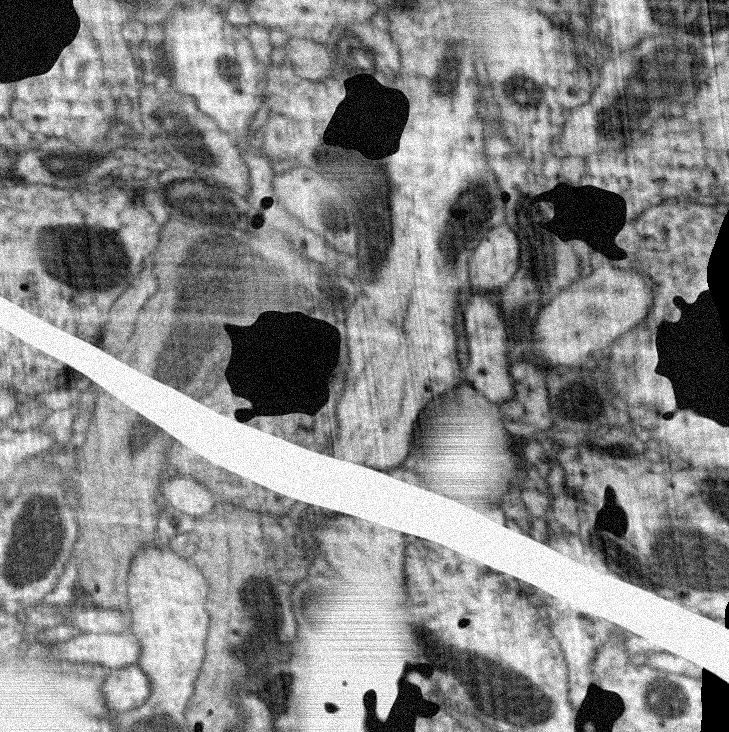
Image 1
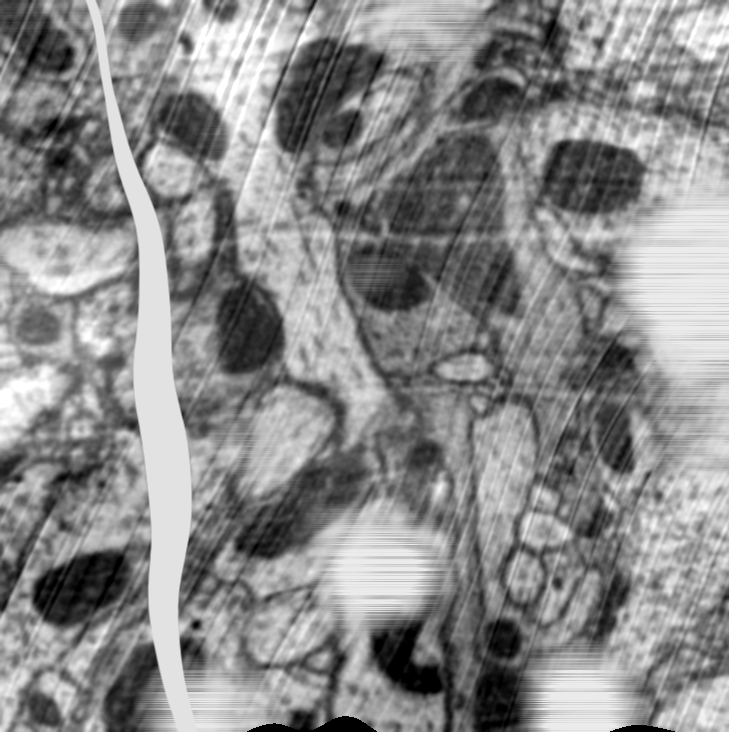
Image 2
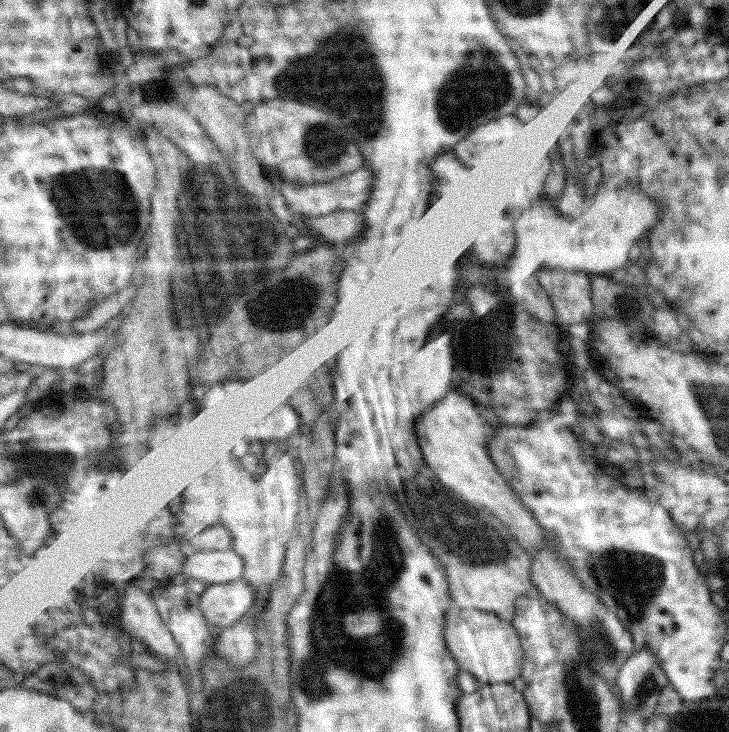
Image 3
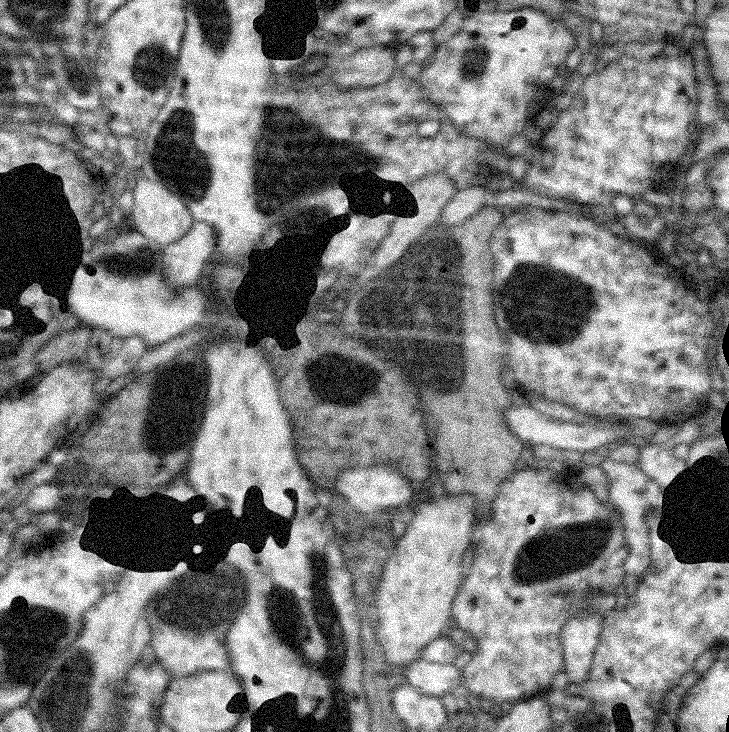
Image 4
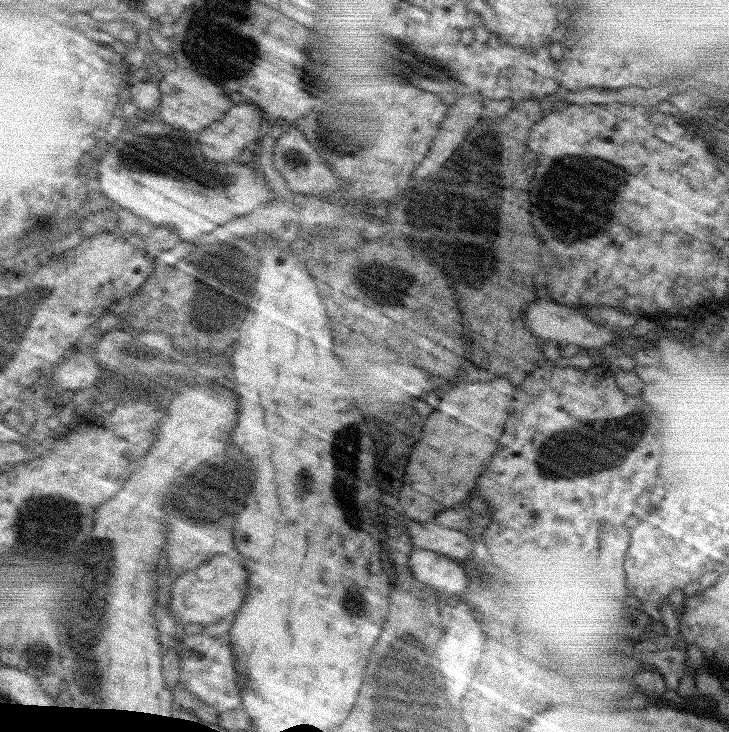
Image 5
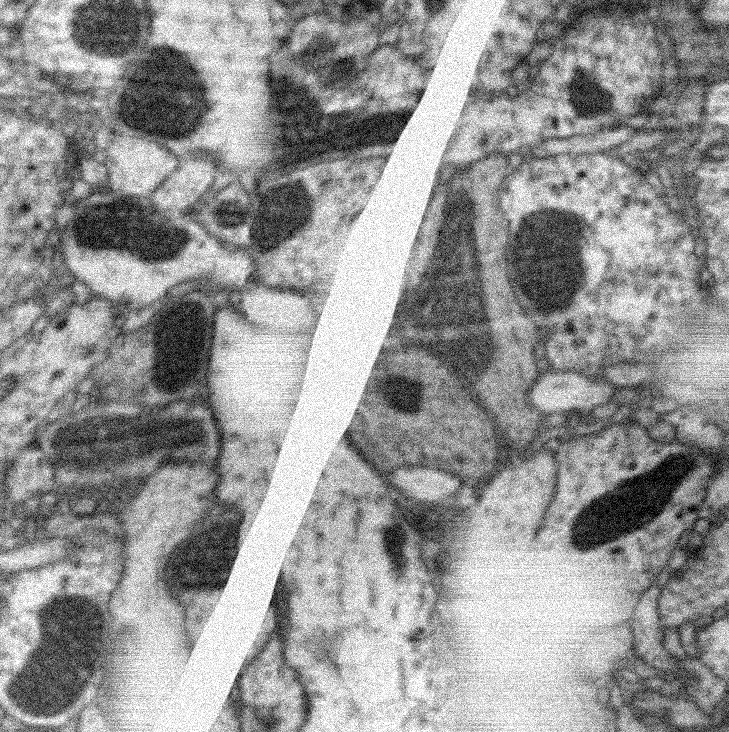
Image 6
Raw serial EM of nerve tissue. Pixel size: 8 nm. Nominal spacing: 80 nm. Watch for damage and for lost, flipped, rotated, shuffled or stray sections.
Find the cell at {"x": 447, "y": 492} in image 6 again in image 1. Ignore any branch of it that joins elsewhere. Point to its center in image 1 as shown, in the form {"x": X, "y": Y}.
{"x": 186, "y": 495}

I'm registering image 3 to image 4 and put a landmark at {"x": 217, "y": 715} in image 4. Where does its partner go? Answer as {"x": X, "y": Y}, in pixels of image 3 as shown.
{"x": 482, "y": 661}

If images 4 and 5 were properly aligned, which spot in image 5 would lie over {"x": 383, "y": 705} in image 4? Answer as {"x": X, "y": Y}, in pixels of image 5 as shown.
{"x": 404, "y": 570}

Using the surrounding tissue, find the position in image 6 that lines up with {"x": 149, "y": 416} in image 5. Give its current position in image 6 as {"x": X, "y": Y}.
{"x": 131, "y": 493}

